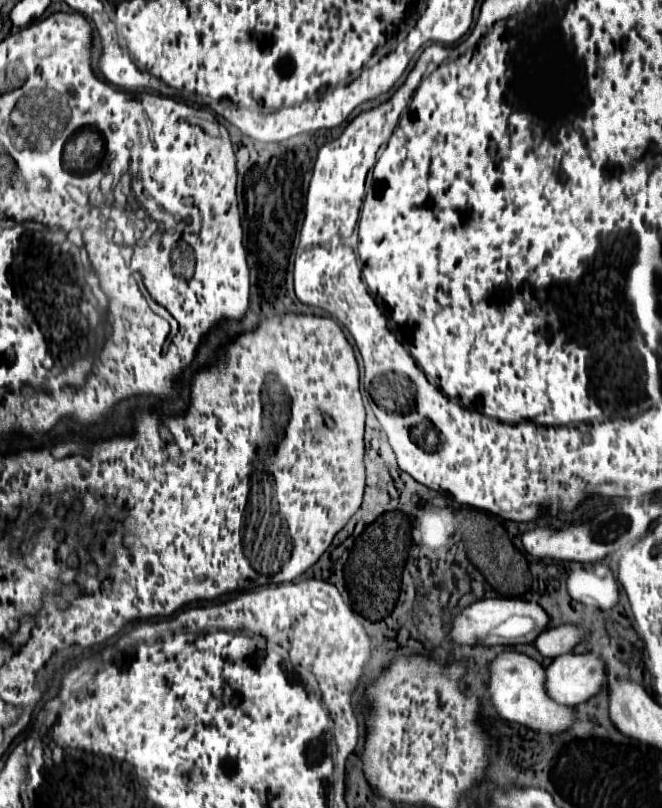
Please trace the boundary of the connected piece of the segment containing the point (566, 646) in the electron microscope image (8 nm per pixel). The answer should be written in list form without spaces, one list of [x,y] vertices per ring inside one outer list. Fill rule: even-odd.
[[[559,626],[559,628],[551,628],[539,634],[539,638],[533,642],[535,650],[543,656],[543,658],[557,658],[561,654],[571,652],[571,648],[581,642],[583,638],[583,630],[577,626]]]

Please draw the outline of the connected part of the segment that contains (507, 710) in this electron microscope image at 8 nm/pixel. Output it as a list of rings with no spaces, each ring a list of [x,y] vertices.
[[[499,652],[487,664],[487,678],[483,678],[487,686],[487,700],[501,718],[519,722],[537,732],[557,734],[573,724],[573,710],[569,706],[553,702],[543,690],[543,680],[545,680],[543,666],[533,658],[517,652]]]

